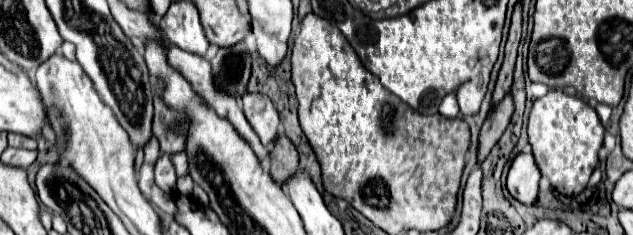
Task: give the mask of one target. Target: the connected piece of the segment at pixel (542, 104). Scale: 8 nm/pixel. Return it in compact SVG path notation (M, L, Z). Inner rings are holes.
M551 90L533 102L527 132L537 168L549 178L551 186L565 196L581 194L599 162L597 154L605 132L595 108L575 96L563 94L561 90Z

